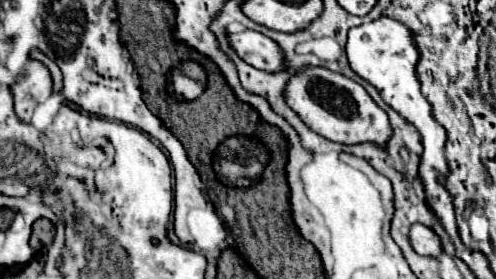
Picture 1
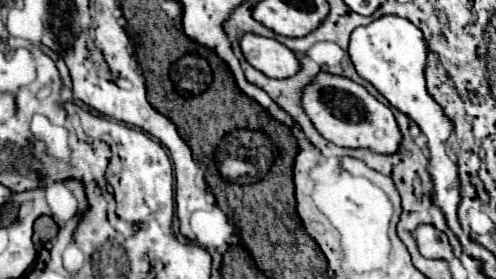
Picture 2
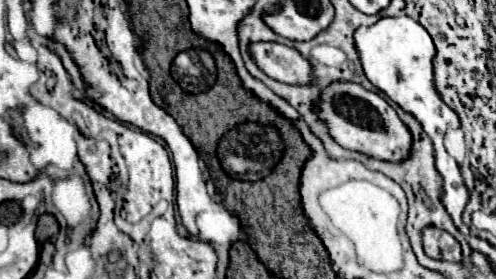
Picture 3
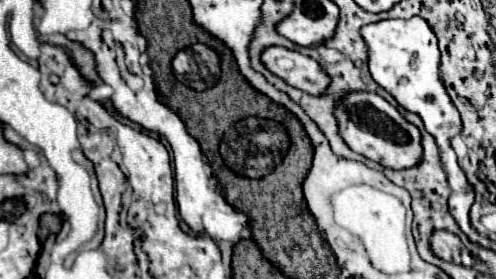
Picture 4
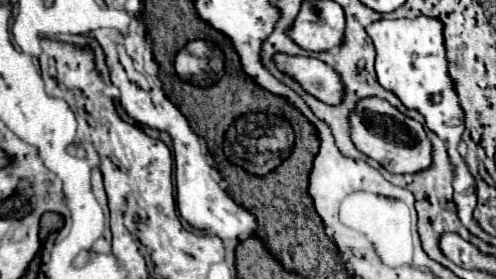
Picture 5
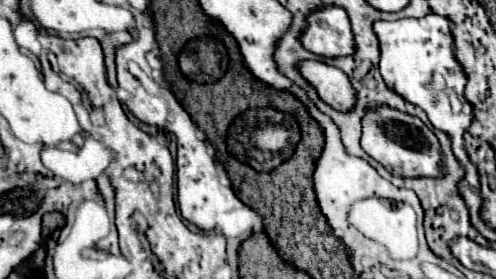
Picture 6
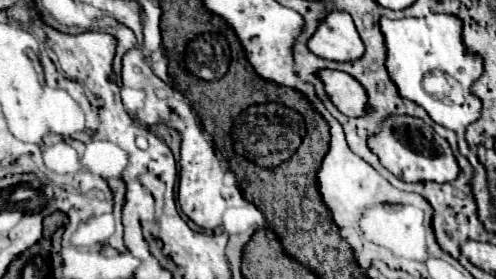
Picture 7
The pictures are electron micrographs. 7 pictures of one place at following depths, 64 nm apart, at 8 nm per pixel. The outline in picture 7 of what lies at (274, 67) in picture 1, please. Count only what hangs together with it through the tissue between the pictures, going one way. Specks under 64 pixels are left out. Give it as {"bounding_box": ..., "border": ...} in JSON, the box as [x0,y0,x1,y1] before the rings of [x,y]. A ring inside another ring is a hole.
{"bounding_box":[318,70,368,116],"border":[[[324,70],[318,76],[324,84],[326,94],[330,96],[332,104],[346,116],[362,116],[366,110],[368,96],[364,88],[346,72],[340,70]]]}

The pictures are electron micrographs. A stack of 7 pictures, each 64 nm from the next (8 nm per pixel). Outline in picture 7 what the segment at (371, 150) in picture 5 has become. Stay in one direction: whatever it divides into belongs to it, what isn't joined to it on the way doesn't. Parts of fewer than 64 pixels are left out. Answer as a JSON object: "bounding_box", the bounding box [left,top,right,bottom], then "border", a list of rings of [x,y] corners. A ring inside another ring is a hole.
{"bounding_box":[368,116,458,182],"border":[[[386,116],[380,132],[368,136],[368,148],[376,152],[380,164],[396,178],[406,182],[450,182],[458,176],[458,164],[444,138],[440,138],[432,126],[414,116]]]}

